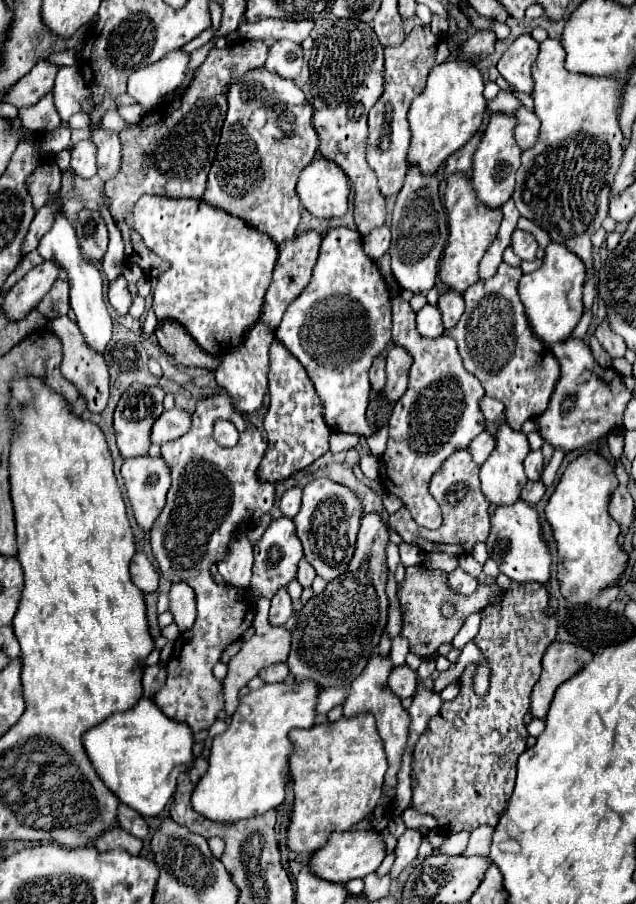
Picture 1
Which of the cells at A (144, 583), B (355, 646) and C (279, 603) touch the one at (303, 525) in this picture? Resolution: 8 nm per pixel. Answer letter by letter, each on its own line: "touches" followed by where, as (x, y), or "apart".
A: apart
B: touches (354, 551)
C: apart

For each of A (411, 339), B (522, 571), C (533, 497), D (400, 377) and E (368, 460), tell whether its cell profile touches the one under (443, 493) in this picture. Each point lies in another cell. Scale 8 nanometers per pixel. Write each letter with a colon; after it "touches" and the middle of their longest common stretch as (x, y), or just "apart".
A: touches (434, 497)
B: touches (490, 529)
C: apart
D: apart
E: apart

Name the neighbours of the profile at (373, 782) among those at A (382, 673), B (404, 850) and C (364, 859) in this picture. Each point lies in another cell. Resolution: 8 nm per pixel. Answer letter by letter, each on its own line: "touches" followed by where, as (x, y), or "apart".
A: touches (380, 740)
B: apart
C: touches (329, 838)

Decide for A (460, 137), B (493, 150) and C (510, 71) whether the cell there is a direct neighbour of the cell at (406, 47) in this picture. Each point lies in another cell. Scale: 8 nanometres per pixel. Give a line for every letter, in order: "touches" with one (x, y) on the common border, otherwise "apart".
A: touches (409, 110)
B: apart
C: apart

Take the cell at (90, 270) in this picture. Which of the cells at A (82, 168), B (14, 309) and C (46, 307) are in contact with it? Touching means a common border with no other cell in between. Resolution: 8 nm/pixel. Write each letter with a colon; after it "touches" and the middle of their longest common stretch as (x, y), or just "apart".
A: apart
B: touches (56, 263)
C: touches (68, 293)

